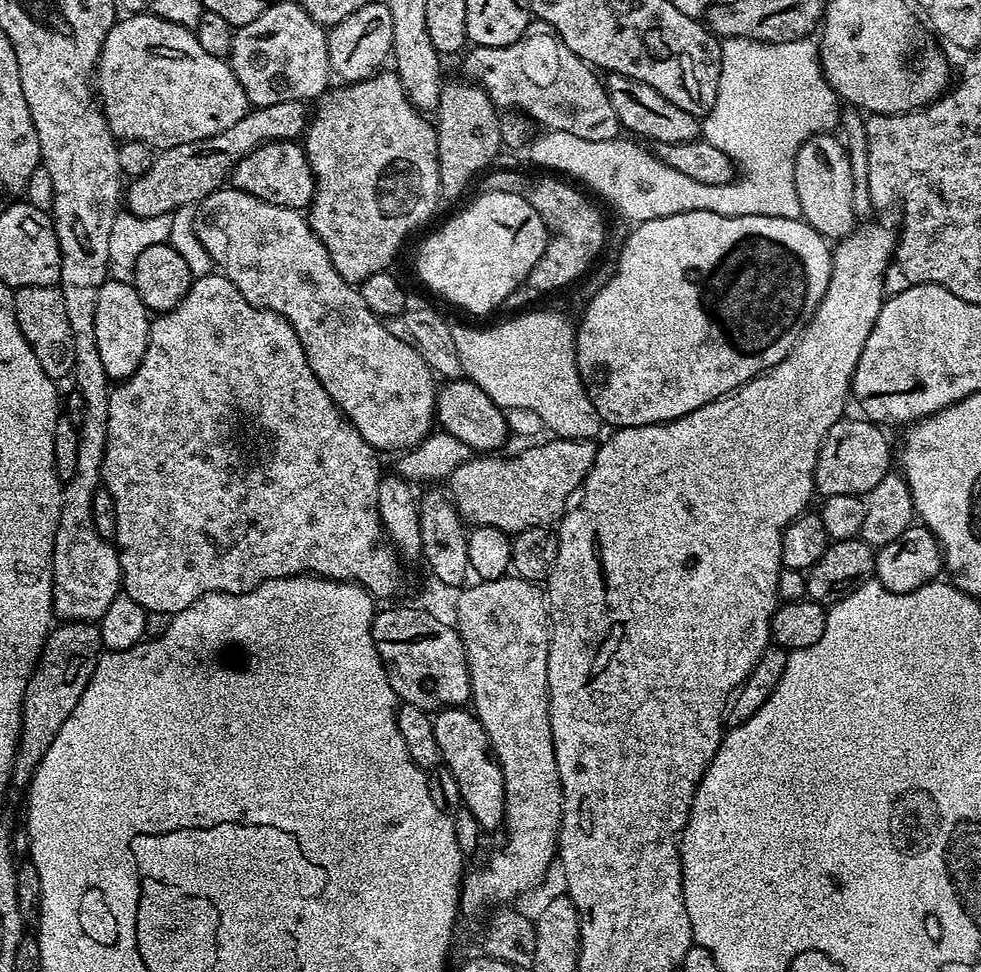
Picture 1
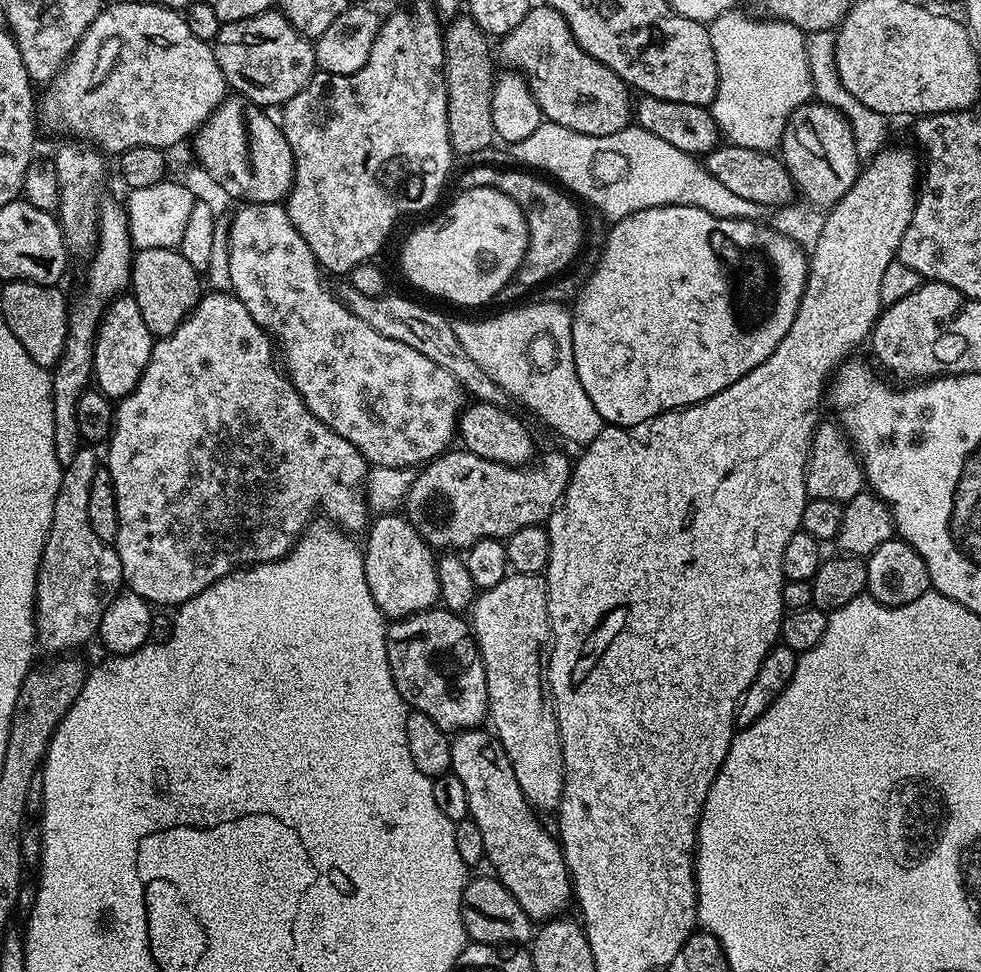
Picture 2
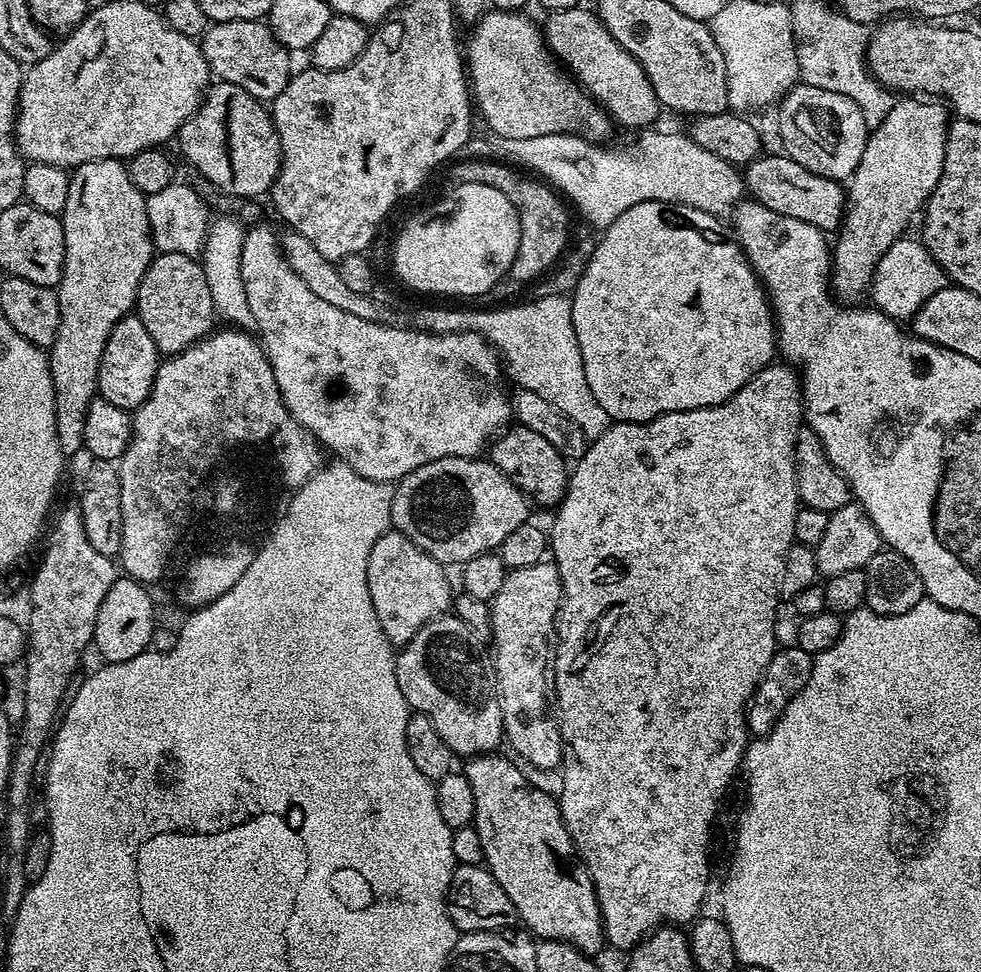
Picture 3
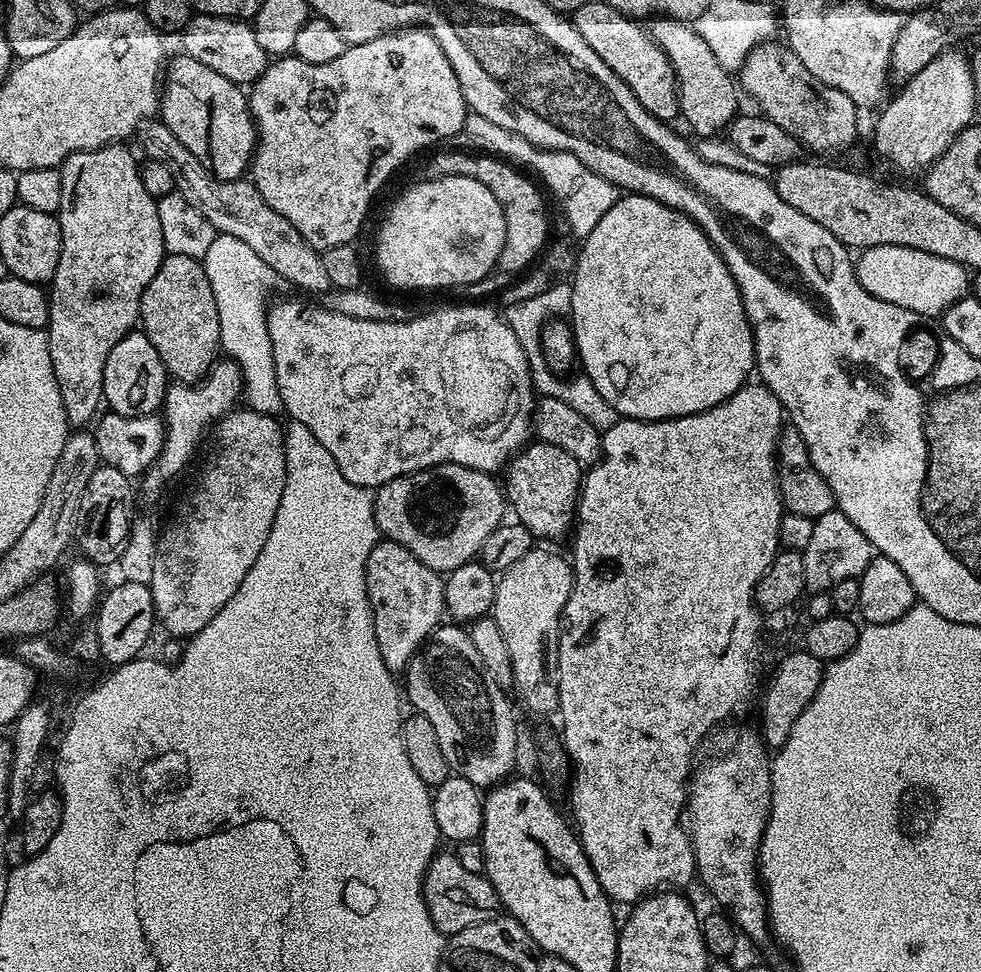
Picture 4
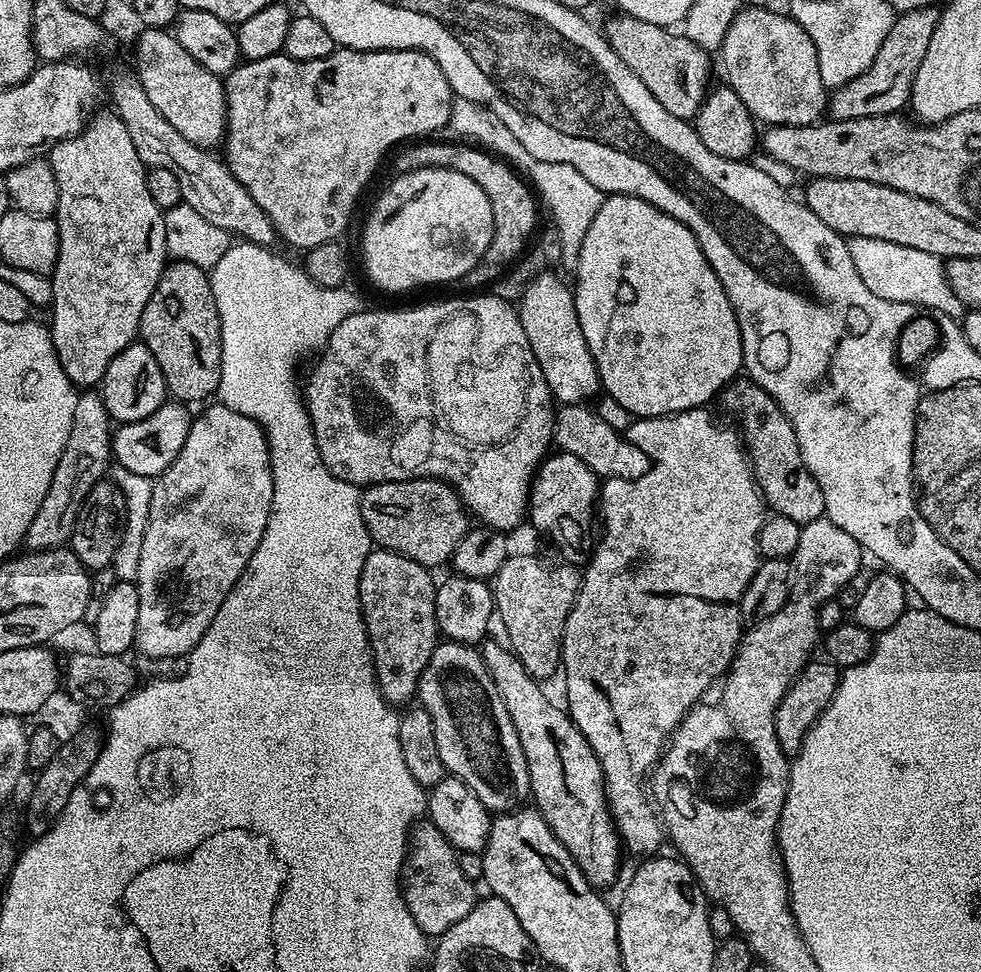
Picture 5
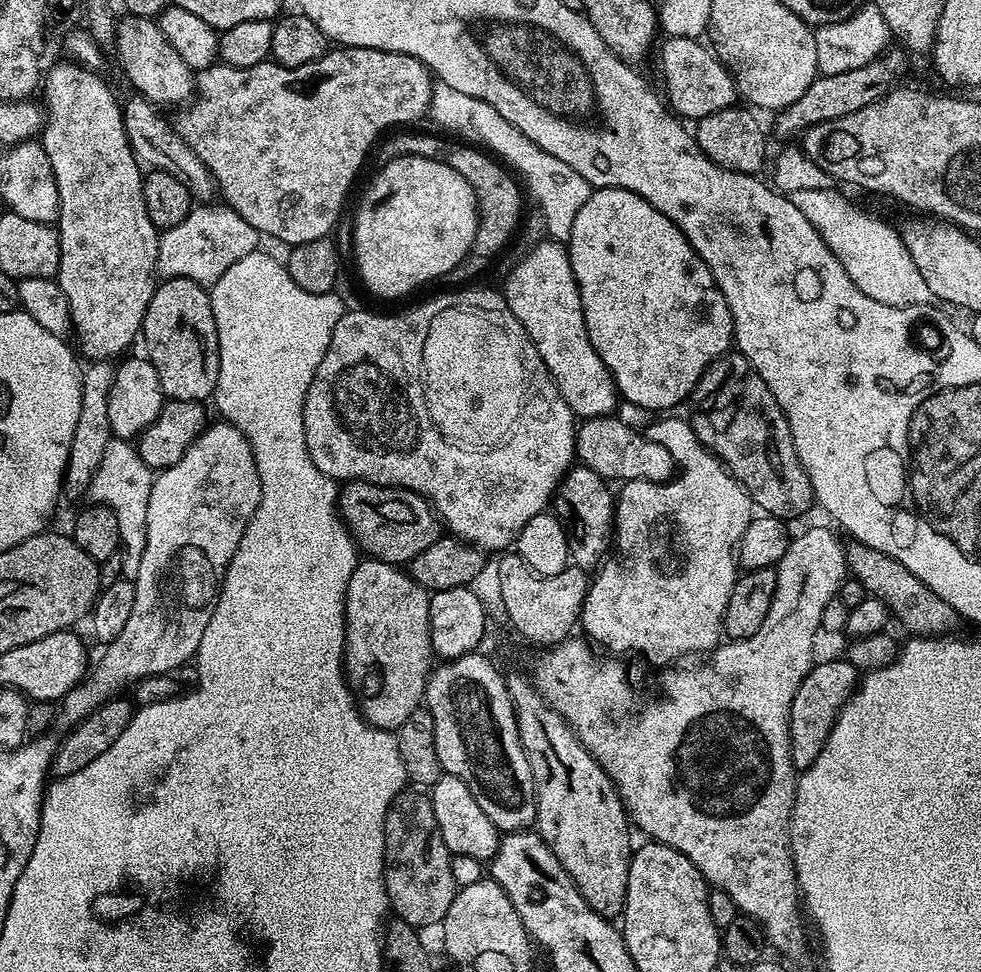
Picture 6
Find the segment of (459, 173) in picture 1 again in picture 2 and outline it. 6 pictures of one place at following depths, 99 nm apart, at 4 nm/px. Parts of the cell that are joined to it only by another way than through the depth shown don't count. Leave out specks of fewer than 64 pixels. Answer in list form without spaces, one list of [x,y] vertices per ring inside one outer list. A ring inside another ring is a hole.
[[[469,14],[453,17],[444,30],[444,75],[447,78],[447,120],[453,151],[476,154],[486,149],[496,135],[493,124],[493,90],[496,73],[490,38]]]

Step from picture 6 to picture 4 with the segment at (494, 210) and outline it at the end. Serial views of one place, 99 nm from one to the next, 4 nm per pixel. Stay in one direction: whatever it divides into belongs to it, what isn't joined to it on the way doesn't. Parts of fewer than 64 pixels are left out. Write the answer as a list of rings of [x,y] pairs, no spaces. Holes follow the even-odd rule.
[[[433,151],[431,153],[433,156],[424,164],[423,175],[430,180],[437,180],[443,176],[465,176],[482,182],[482,186],[486,186],[486,190],[490,190],[490,194],[498,198],[498,206],[502,206],[502,214],[506,218],[506,242],[502,246],[498,267],[513,274],[523,273],[536,263],[550,240],[548,208],[544,205],[545,193],[538,187],[535,179],[529,178],[519,167],[513,166],[509,161],[491,154],[467,151]]]

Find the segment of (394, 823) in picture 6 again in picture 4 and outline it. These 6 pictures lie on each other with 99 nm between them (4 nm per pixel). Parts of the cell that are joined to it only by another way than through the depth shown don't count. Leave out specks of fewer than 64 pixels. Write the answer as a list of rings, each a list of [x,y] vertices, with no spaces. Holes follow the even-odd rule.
[[[441,851],[430,862],[424,875],[424,901],[434,926],[438,926],[445,937],[466,930],[466,926],[478,926],[478,922],[493,920],[502,912],[498,894],[487,876],[466,870],[451,851]]]

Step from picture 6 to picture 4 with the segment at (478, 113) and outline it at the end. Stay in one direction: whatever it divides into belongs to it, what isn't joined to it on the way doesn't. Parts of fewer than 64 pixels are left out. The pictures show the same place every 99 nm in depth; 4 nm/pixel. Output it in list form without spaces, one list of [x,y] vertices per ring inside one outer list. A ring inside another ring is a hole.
[[[469,111],[468,117],[464,119],[463,135],[468,136],[469,142],[473,144],[469,145],[473,149],[499,156],[529,173],[537,172],[532,174],[538,177],[539,183],[547,189],[550,196],[552,191],[553,198],[560,203],[560,208],[564,211],[564,220],[568,223],[569,230],[577,238],[588,236],[590,230],[598,226],[602,214],[606,214],[606,210],[610,210],[610,206],[616,204],[618,199],[616,185],[594,174],[594,170],[590,170],[590,166],[583,164],[572,152],[539,148],[529,144],[526,138],[522,138],[522,134],[514,134],[506,130],[506,126],[498,126],[495,122],[490,122],[490,118],[482,118],[482,114],[473,111]]]

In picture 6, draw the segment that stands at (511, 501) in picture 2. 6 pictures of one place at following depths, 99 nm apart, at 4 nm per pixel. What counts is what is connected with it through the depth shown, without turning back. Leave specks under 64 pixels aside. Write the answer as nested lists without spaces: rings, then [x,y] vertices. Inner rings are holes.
[[[354,480],[339,489],[338,507],[340,519],[356,541],[359,551],[373,560],[381,560],[387,564],[407,565],[418,554],[422,554],[422,550],[434,546],[434,542],[442,535],[442,521],[428,499],[405,488],[389,488],[386,484],[368,484],[364,480]]]

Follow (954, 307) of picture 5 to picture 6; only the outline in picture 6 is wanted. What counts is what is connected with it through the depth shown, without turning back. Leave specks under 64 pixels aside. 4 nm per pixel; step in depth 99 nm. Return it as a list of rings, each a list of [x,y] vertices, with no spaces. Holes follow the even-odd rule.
[[[833,189],[798,190],[790,198],[794,206],[806,214],[810,226],[818,230],[826,246],[830,246],[838,262],[842,262],[846,274],[850,274],[850,282],[854,282],[862,294],[874,298],[874,302],[886,302],[886,306],[909,308],[933,303],[930,286],[926,286],[926,278],[922,278],[914,258],[910,258],[903,235],[897,229],[895,232],[886,221],[855,208],[837,192]]]

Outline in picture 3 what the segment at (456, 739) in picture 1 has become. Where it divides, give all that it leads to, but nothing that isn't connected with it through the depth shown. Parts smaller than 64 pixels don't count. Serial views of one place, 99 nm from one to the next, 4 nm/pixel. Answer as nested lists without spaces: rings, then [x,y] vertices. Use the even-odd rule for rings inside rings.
[[[500,755],[473,756],[465,763],[468,765],[462,768],[464,777],[470,782],[470,791],[474,793],[474,826],[478,830],[478,838],[482,838],[484,864],[494,874],[498,886],[506,890],[506,898],[514,902],[519,923],[533,937],[561,940],[573,944],[579,952],[596,954],[606,944],[598,898],[588,868],[576,852],[564,819],[560,816],[557,797],[535,788],[524,777],[525,769],[515,759],[507,760]]]

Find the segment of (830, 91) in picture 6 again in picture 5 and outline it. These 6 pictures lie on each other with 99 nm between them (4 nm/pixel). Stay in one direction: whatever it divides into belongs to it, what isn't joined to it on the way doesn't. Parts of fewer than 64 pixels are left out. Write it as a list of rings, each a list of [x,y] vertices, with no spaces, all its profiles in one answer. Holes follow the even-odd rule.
[[[929,6],[902,12],[893,19],[878,54],[874,54],[874,62],[870,62],[870,66],[862,74],[858,74],[858,78],[841,84],[827,97],[826,112],[831,119],[853,120],[854,118],[870,118],[871,116],[892,116],[909,107],[912,83],[918,74],[918,66],[922,66],[922,54],[926,54],[926,46],[930,46],[930,34],[936,25],[938,12],[934,8]]]

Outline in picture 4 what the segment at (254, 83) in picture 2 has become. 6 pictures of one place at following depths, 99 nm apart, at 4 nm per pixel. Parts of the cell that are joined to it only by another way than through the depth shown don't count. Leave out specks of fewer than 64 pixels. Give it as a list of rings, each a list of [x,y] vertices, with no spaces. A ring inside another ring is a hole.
[[[193,15],[192,21],[179,33],[178,40],[183,55],[202,62],[202,66],[210,66],[210,70],[222,74],[222,78],[230,78],[230,82],[241,86],[251,86],[255,80],[268,69],[270,58],[266,50],[254,38],[251,23],[230,16]]]

